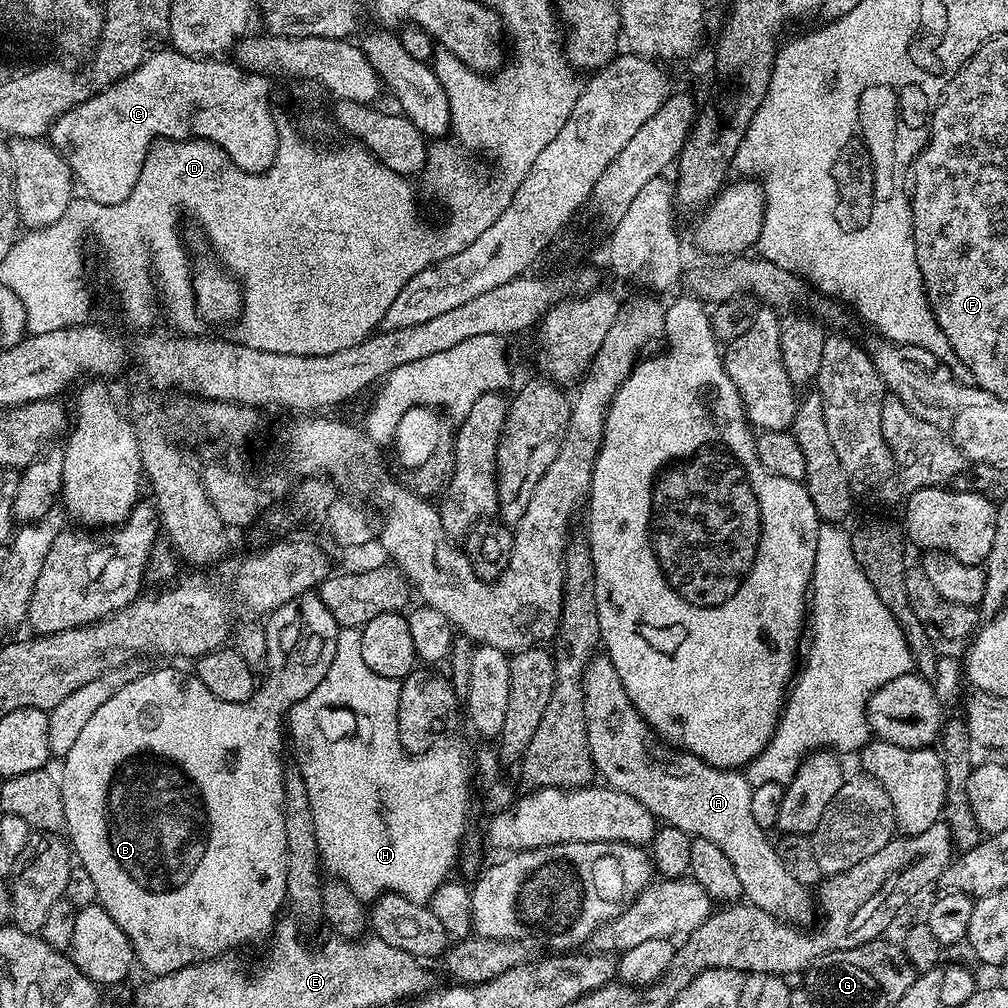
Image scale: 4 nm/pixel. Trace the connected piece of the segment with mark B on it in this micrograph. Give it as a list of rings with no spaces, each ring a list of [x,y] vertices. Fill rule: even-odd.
[[[160,668],[157,672],[152,670],[145,671],[143,676],[139,676],[134,682],[130,682],[126,686],[122,686],[122,690],[118,690],[118,694],[114,694],[114,698],[110,698],[102,705],[92,717],[90,722],[86,722],[86,727],[82,729],[82,734],[78,734],[78,738],[74,741],[74,746],[70,746],[70,750],[62,758],[64,764],[64,773],[59,773],[58,779],[60,789],[62,790],[62,806],[66,810],[66,836],[70,841],[70,847],[74,853],[75,859],[78,861],[79,867],[85,868],[90,873],[90,878],[94,881],[94,887],[97,888],[96,895],[98,903],[104,907],[106,914],[110,914],[110,918],[114,918],[114,922],[118,922],[118,926],[122,929],[122,934],[126,934],[126,938],[130,938],[130,946],[132,954],[137,965],[140,964],[153,977],[168,976],[172,972],[182,970],[191,964],[197,964],[200,960],[211,960],[217,956],[223,956],[231,953],[232,948],[236,948],[239,944],[248,944],[251,940],[256,940],[259,936],[267,937],[272,929],[276,926],[276,921],[281,915],[280,907],[285,907],[288,899],[288,891],[286,890],[286,822],[284,821],[284,769],[286,761],[284,761],[284,748],[286,752],[286,720],[283,715],[280,716],[276,712],[264,712],[268,708],[268,704],[264,700],[257,699],[255,702],[247,704],[239,704],[238,702],[222,702],[222,698],[214,698],[214,694],[210,694],[210,690],[206,690],[206,686],[202,686],[202,682],[195,676],[184,672],[179,672],[176,668]]]

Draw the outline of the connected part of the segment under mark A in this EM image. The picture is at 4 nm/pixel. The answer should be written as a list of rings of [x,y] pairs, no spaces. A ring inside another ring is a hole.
[[[597,654],[593,656],[588,669],[584,672],[584,709],[586,710],[586,718],[588,719],[588,745],[590,746],[590,754],[592,761],[596,767],[599,779],[603,781],[609,788],[617,788],[622,794],[630,794],[630,798],[638,798],[638,802],[642,806],[646,806],[650,810],[652,816],[656,817],[657,821],[664,824],[672,824],[678,830],[682,830],[686,835],[693,838],[701,836],[710,842],[714,842],[714,846],[719,846],[723,852],[726,853],[726,858],[730,858],[730,863],[734,866],[734,871],[738,874],[738,882],[742,882],[742,896],[747,903],[758,906],[762,910],[766,910],[770,914],[774,914],[779,920],[787,920],[793,926],[808,926],[812,920],[812,908],[814,912],[814,896],[812,896],[805,885],[799,884],[797,880],[786,870],[786,866],[782,866],[782,858],[778,858],[776,853],[775,843],[770,839],[768,841],[769,833],[758,826],[754,822],[753,811],[751,810],[751,794],[753,785],[749,784],[748,777],[743,771],[733,770],[730,768],[715,768],[710,766],[702,758],[698,758],[694,754],[683,751],[667,742],[665,742],[652,727],[642,718],[642,714],[637,710],[630,698],[626,694],[626,690],[622,686],[622,678],[618,678],[618,670],[614,670],[614,662],[610,662],[607,654]]]

